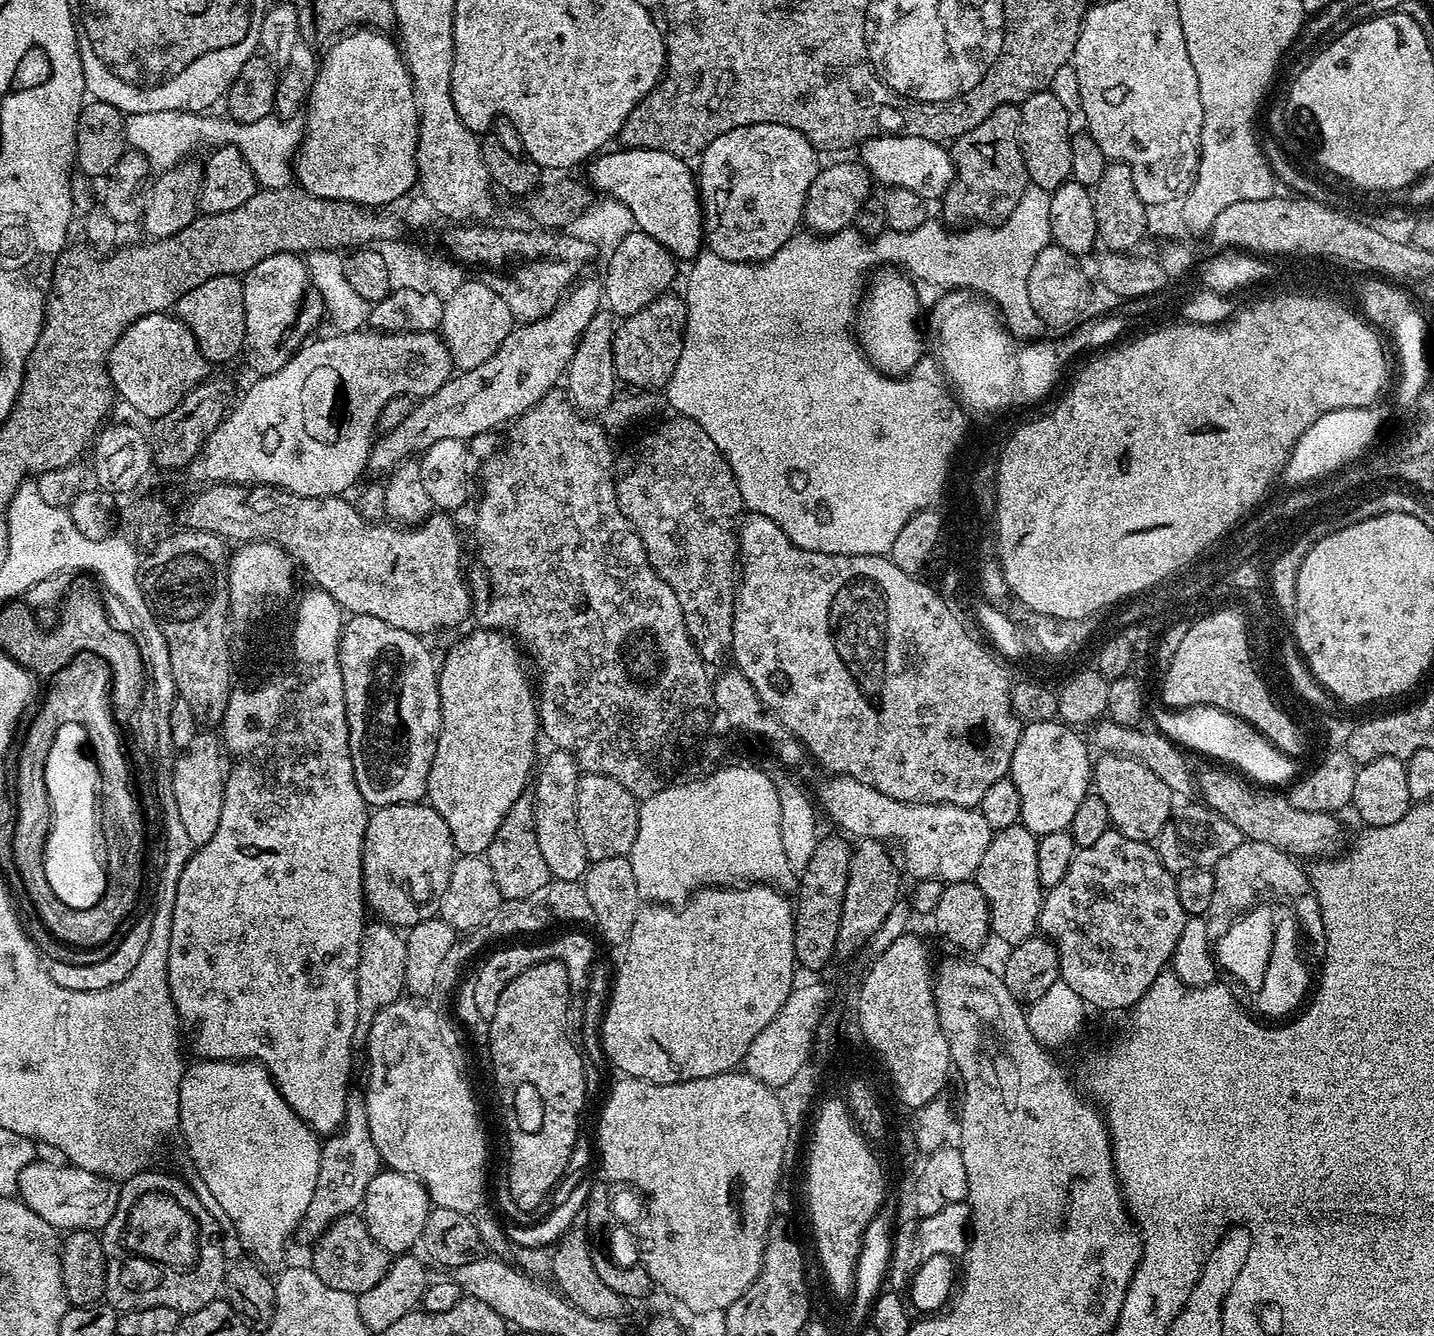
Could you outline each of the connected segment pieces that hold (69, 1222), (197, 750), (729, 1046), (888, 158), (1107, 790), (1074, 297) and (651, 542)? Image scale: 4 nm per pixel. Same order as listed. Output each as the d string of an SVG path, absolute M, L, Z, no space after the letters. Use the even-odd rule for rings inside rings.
M33 1162L21 1170L18 1196L24 1201L27 1208L34 1210L34 1214L38 1214L38 1218L50 1222L52 1228L99 1233L108 1225L114 1210L118 1206L120 1190L107 1176L99 1176L90 1170L82 1170L75 1166L59 1168L58 1166Z
M212 730L197 731L196 737L190 746L179 753L178 758L170 764L173 780L174 803L178 808L178 818L182 818L183 829L190 834L190 842L199 846L210 842L214 838L214 830L218 830L218 818L222 818L222 802L224 801L224 781L226 779L226 752L222 747L222 740Z
M749 883L747 886L709 886L692 893L683 906L665 906L652 904L641 907L638 918L627 938L628 953L616 972L616 981L612 984L612 997L604 1012L604 1055L608 1057L611 1067L621 1068L625 1077L633 1076L639 1080L649 1080L655 1084L677 1084L690 1082L698 1078L710 1078L723 1072L733 1071L743 1061L750 1050L750 1042L770 1026L772 1019L782 1010L786 998L792 993L792 967L797 967L795 958L795 918L794 904L791 899L780 893L779 887L771 884Z
M876 134L859 145L859 159L877 185L906 187L925 202L939 201L952 185L954 169L949 149L943 143L926 138ZM873 139L873 140L872 140Z
M1104 754L1094 764L1094 792L1106 802L1111 827L1126 838L1155 841L1172 816L1174 793L1150 767L1134 757Z
M1049 243L1034 258L1034 266L1030 266L1030 278L1028 279L1028 293L1030 294L1030 306L1034 306L1034 314L1042 318L1045 329L1067 329L1075 325L1085 315L1088 308L1088 299L1092 296L1092 288L1088 285L1088 276L1079 259L1071 256L1062 246Z
M676 414L671 418L673 420L664 420L657 428L650 429L645 436L638 437L621 456L619 453L618 459L614 464L616 501L624 517L631 522L637 534L642 538L648 560L654 566L654 570L668 583L670 590L674 590L674 594L678 598L678 606L682 606L684 625L690 634L690 638L694 642L694 646L699 650L700 656L703 658L705 664L715 666L723 656L727 657L729 655L732 647L732 627L734 626L736 585L738 583L737 528L742 519L742 513L745 511L744 499L740 497L738 482L734 478L734 474L730 470L730 466L726 462L722 450L718 450L718 446L714 446L714 438L710 438L710 434L706 434L706 430L702 430L702 426L698 426L697 421L692 420L688 416Z

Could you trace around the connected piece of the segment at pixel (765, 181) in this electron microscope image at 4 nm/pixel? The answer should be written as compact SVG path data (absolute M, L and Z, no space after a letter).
M751 124L726 130L698 157L700 207L704 214L706 244L711 252L730 262L759 264L797 235L804 214L804 203L818 171L818 149L798 130L781 124Z

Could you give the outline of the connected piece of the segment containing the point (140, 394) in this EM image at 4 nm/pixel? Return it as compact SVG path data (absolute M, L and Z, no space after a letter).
M169 313L144 315L125 330L111 348L106 365L111 378L113 391L138 413L149 420L164 417L170 410L176 408L178 402L201 381L209 377L210 365L204 355L200 353L193 335L181 321Z

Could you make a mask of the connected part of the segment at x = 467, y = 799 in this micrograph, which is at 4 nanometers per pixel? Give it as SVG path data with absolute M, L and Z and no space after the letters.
M477 627L475 631L462 637L438 668L440 733L426 800L450 826L457 853L483 857L502 818L533 779L538 764L536 736L538 740L541 731L538 696L533 681L528 681L517 641L499 630Z

